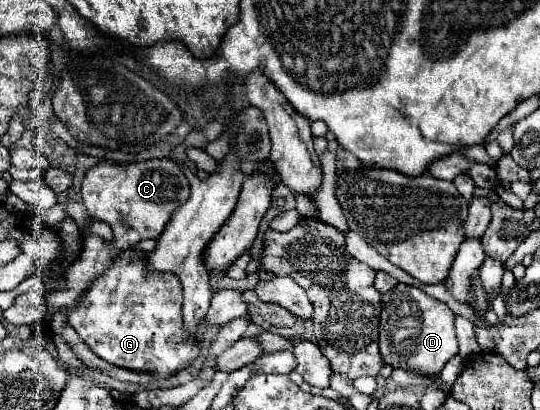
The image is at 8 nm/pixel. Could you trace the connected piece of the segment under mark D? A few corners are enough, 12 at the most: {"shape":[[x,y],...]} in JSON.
{"shape":[[422,289],[382,295],[380,353],[438,377],[458,353],[454,313]]}

